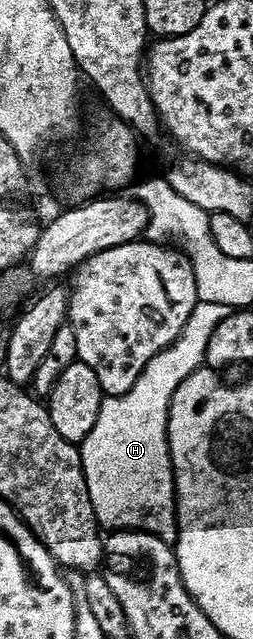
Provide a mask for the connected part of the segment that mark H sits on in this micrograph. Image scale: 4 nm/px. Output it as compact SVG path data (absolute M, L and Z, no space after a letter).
M198 301L192 308L192 316L180 328L180 336L172 340L148 364L144 364L144 372L120 396L103 397L100 412L96 416L96 424L92 424L92 432L80 444L82 451L82 467L84 480L88 484L88 496L92 500L92 512L96 512L99 527L107 531L143 530L149 534L160 536L168 543L173 543L178 536L178 512L174 497L174 469L170 459L170 442L168 440L168 416L170 415L170 397L176 388L192 372L206 361L208 339L216 329L216 324L232 313L231 307L224 304L208 304Z

